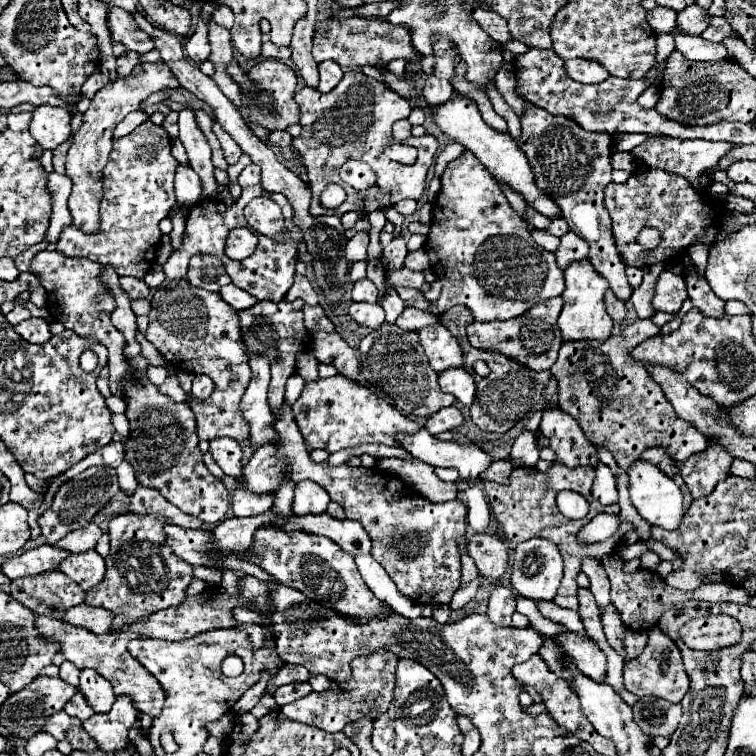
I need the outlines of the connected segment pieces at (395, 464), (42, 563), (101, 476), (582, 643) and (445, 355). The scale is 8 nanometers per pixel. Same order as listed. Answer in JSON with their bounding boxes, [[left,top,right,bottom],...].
[[377,458,459,502],[1,544,71,580],[37,466,119,544],[555,630,607,682],[419,322,463,372]]

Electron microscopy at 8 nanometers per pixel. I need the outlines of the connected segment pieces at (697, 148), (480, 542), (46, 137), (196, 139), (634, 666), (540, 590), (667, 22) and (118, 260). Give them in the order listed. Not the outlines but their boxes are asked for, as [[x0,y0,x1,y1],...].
[[631,136,733,192],[467,532,509,580],[29,104,71,150],[179,108,217,198],[623,626,689,702],[511,538,563,600],[647,6,675,34],[57,120,177,278]]

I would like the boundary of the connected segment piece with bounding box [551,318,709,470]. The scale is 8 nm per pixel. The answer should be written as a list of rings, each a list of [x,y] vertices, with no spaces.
[[[649,318],[625,326],[621,336],[609,336],[605,342],[563,342],[559,358],[551,366],[551,374],[559,382],[559,408],[579,422],[583,434],[595,446],[605,446],[623,470],[627,470],[629,464],[649,446],[665,446],[669,456],[677,462],[701,454],[709,446],[703,434],[689,426],[689,422],[677,418],[671,402],[661,392],[661,386],[657,386],[645,366],[629,356],[631,348],[655,334],[659,334],[659,328]]]

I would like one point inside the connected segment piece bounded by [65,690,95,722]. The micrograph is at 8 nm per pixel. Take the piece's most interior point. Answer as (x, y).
(77, 706)

